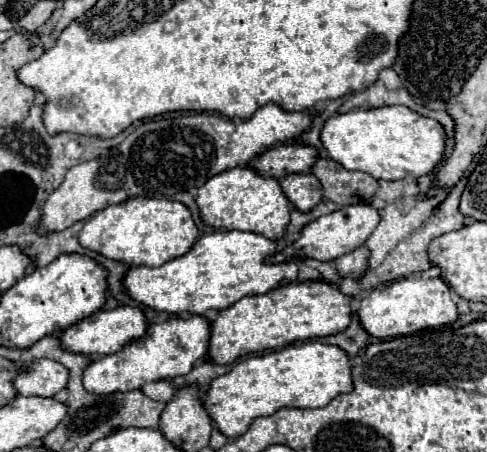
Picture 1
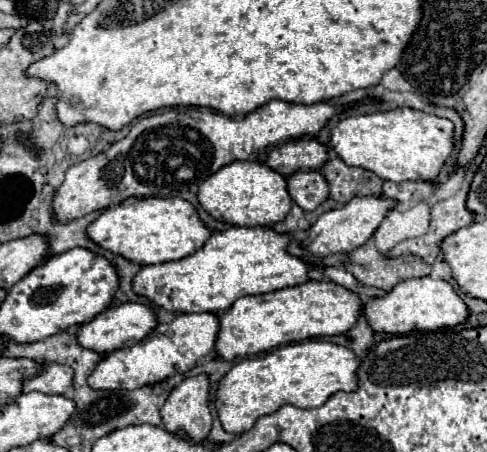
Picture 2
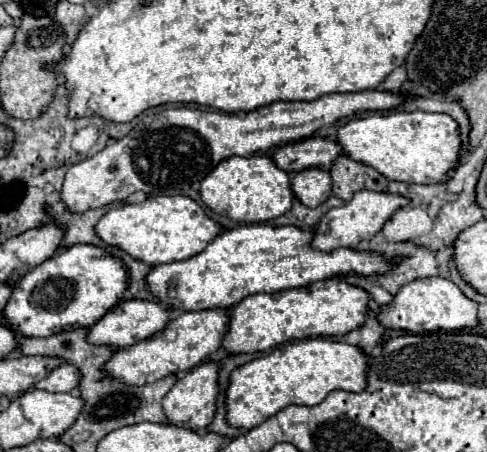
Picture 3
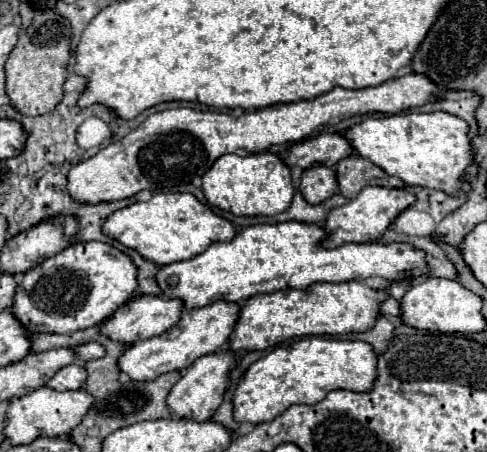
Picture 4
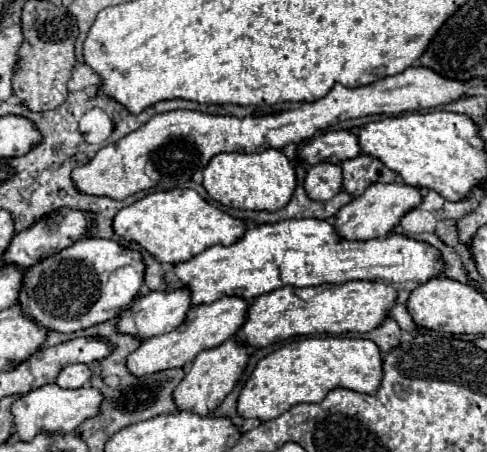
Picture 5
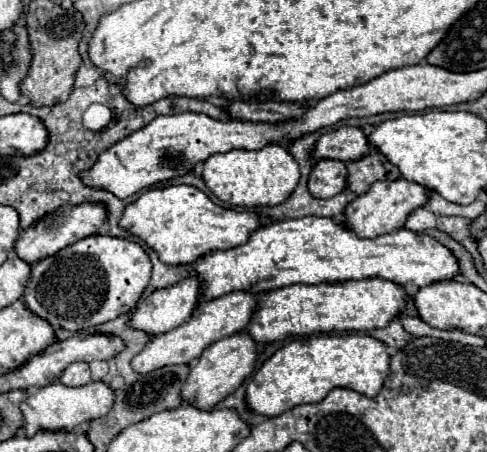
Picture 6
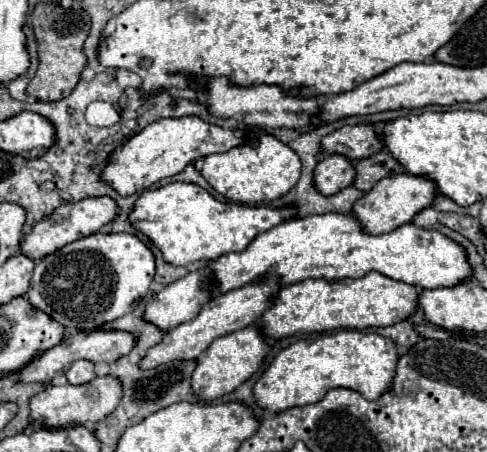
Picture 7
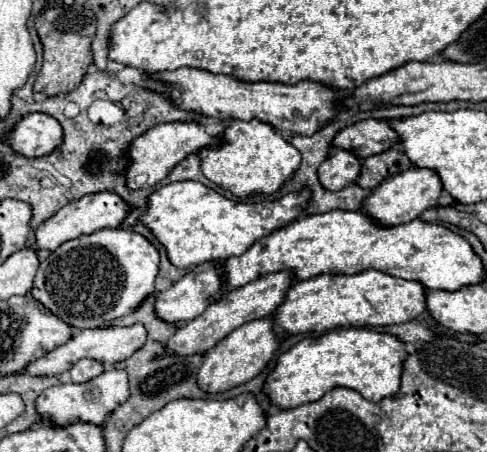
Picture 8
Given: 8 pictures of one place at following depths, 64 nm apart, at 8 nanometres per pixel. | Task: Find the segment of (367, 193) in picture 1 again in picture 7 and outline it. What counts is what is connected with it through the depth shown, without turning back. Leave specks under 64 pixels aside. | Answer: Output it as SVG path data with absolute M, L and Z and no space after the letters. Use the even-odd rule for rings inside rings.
M386 150L372 154L368 158L356 160L354 166L356 166L354 186L362 192L372 190L380 178L388 178L388 176L396 176L404 172L404 166Z

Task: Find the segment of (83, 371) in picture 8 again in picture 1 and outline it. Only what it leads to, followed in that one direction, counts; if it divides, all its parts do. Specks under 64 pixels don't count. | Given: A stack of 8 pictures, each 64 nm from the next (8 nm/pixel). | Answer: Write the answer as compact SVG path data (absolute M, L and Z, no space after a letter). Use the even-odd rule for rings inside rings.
M42 358L28 364L14 378L14 386L22 396L54 396L56 392L66 388L68 376L70 372L66 366L54 360Z

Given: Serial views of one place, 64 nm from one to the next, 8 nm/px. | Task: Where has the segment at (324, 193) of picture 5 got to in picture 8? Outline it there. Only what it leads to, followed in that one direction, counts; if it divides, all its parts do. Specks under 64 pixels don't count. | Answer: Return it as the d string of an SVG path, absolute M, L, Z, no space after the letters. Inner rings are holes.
M334 148L332 154L320 164L318 176L320 176L320 182L324 184L324 188L342 190L358 180L360 158L356 158L356 154L352 154L348 150Z

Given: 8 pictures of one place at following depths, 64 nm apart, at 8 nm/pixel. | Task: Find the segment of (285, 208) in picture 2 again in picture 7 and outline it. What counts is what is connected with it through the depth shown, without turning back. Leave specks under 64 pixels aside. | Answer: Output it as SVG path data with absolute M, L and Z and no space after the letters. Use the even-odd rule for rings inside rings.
M250 128L256 130L256 144L244 142L236 148L230 148L228 152L222 154L210 154L204 158L204 166L202 166L202 176L208 180L208 184L220 192L222 196L238 202L238 204L258 204L258 202L268 202L268 200L276 200L280 196L284 196L300 178L300 158L298 154L286 146L282 140L278 140L274 134L260 130L260 128Z

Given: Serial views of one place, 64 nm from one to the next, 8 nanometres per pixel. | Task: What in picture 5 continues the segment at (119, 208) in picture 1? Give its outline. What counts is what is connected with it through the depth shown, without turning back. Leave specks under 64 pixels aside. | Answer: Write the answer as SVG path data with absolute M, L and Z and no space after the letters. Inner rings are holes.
M174 188L164 192L150 192L142 200L122 208L116 214L114 230L124 240L138 242L152 256L156 256L158 262L176 266L198 256L214 244L230 246L238 242L246 232L246 222L212 206L192 188Z

